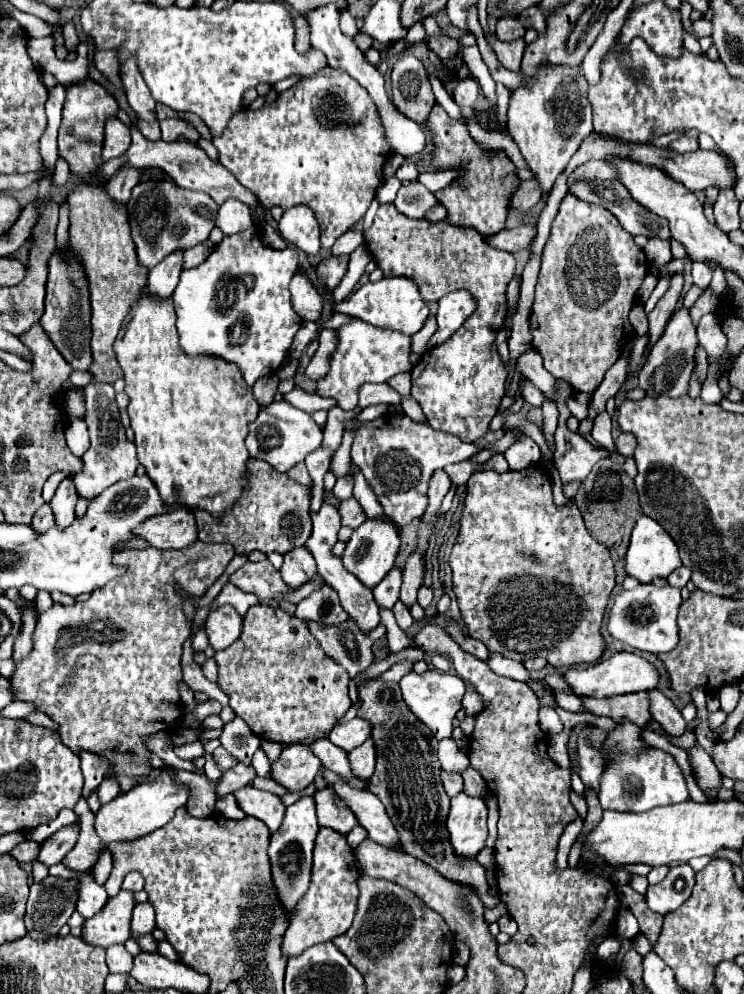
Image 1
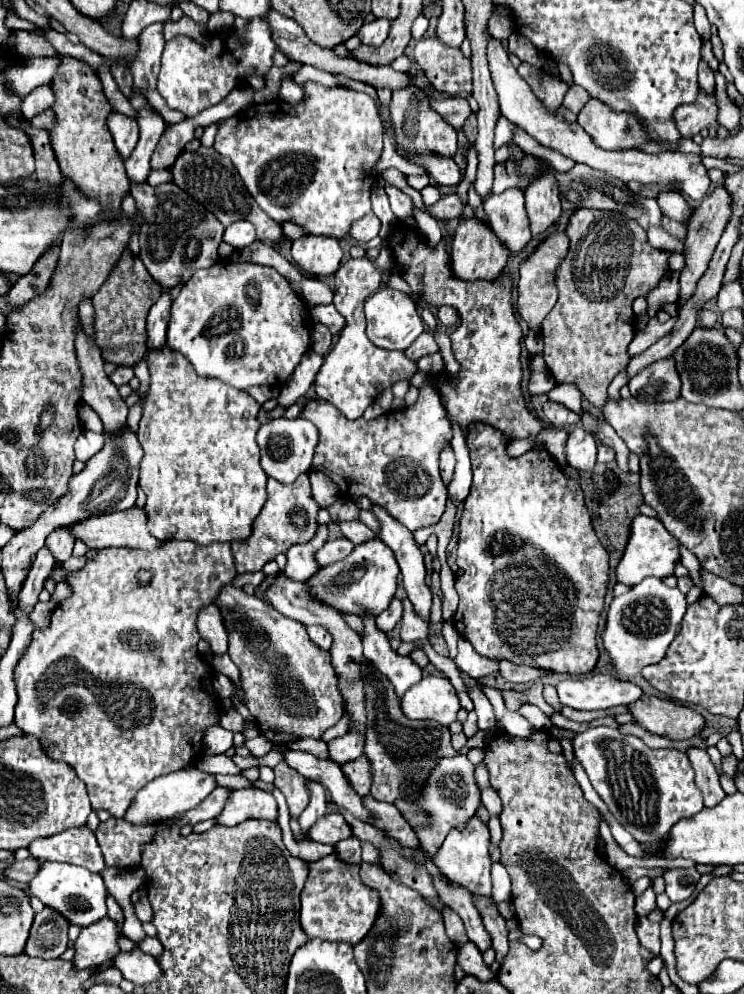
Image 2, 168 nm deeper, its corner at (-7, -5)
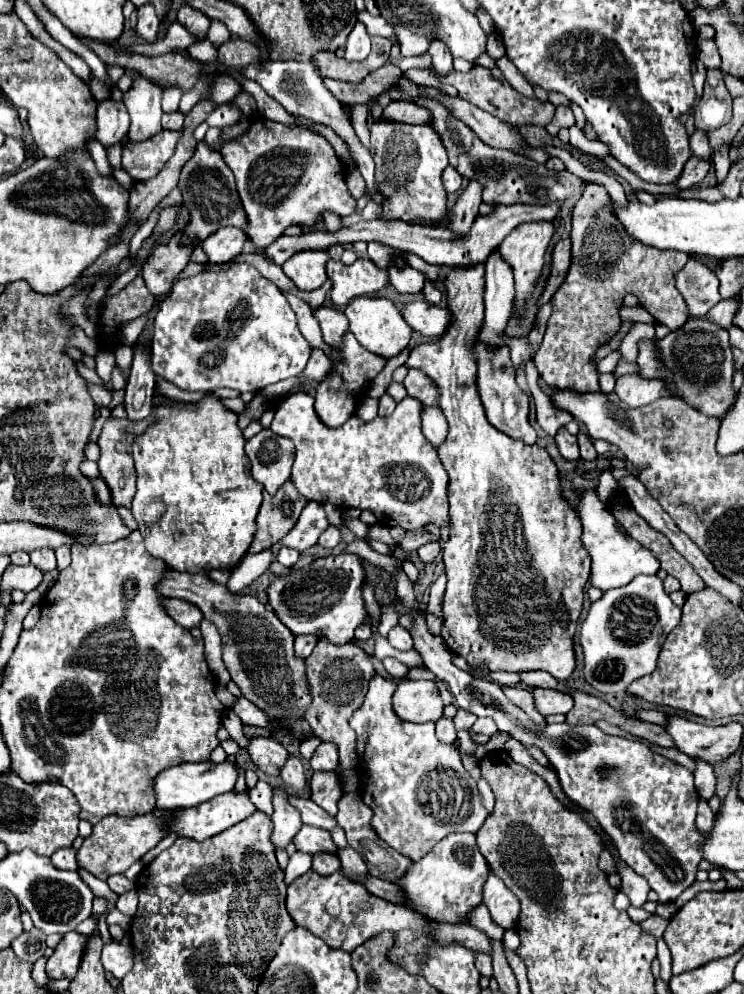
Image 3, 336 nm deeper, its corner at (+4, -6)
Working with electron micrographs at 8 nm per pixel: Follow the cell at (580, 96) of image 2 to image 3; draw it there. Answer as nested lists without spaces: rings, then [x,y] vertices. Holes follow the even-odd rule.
[[[556,107],[556,115],[554,115],[552,123],[548,123],[546,131],[552,137],[556,137],[562,127],[572,127],[572,125],[574,125],[574,113],[572,113],[572,109],[570,107]]]

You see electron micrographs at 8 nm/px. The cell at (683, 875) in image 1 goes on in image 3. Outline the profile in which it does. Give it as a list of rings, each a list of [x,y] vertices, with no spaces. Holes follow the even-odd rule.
[[[396,603],[396,611],[414,617],[414,649],[422,655],[426,667],[448,683],[456,705],[478,717],[494,719],[498,731],[508,733],[524,747],[540,749],[558,773],[566,797],[598,819],[604,833],[608,833],[616,845],[622,861],[648,879],[660,903],[674,901],[696,881],[698,863],[704,859],[702,837],[694,825],[700,795],[686,767],[654,753],[638,741],[606,735],[596,725],[572,727],[566,723],[534,723],[518,705],[506,699],[500,685],[490,679],[476,679],[458,669],[444,641],[430,635],[420,615],[408,611],[400,603]]]

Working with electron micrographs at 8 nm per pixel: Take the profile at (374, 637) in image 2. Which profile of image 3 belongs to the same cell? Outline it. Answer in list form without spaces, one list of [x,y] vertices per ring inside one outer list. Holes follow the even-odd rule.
[[[376,675],[370,683],[364,705],[356,713],[352,713],[348,723],[356,731],[356,753],[358,753],[356,769],[362,775],[360,795],[362,795],[362,801],[374,813],[370,819],[370,827],[392,849],[416,861],[416,859],[422,859],[448,833],[462,833],[462,831],[476,833],[490,813],[482,805],[482,797],[478,793],[476,781],[462,767],[458,751],[452,745],[440,743],[438,737],[434,735],[434,723],[418,725],[396,717],[396,713],[392,711],[394,689],[396,689],[394,681],[388,681]]]

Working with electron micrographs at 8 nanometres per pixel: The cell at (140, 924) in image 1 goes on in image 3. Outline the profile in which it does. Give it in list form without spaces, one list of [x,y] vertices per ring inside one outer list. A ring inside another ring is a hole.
[[[132,887],[130,891],[126,891],[124,895],[118,897],[116,901],[116,909],[128,917],[134,917],[136,913],[136,905],[138,905],[138,893],[136,893],[136,887]]]

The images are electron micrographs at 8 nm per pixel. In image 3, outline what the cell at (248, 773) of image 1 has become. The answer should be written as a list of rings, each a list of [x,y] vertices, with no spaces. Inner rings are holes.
[[[156,809],[148,815],[138,815],[132,819],[120,819],[118,815],[110,815],[108,819],[100,821],[94,827],[88,839],[84,839],[76,855],[78,865],[102,881],[106,881],[108,875],[124,873],[132,863],[136,863],[144,853],[148,853],[160,839],[166,837],[164,831],[160,831],[158,827],[160,825],[158,819],[164,819],[164,809]]]

